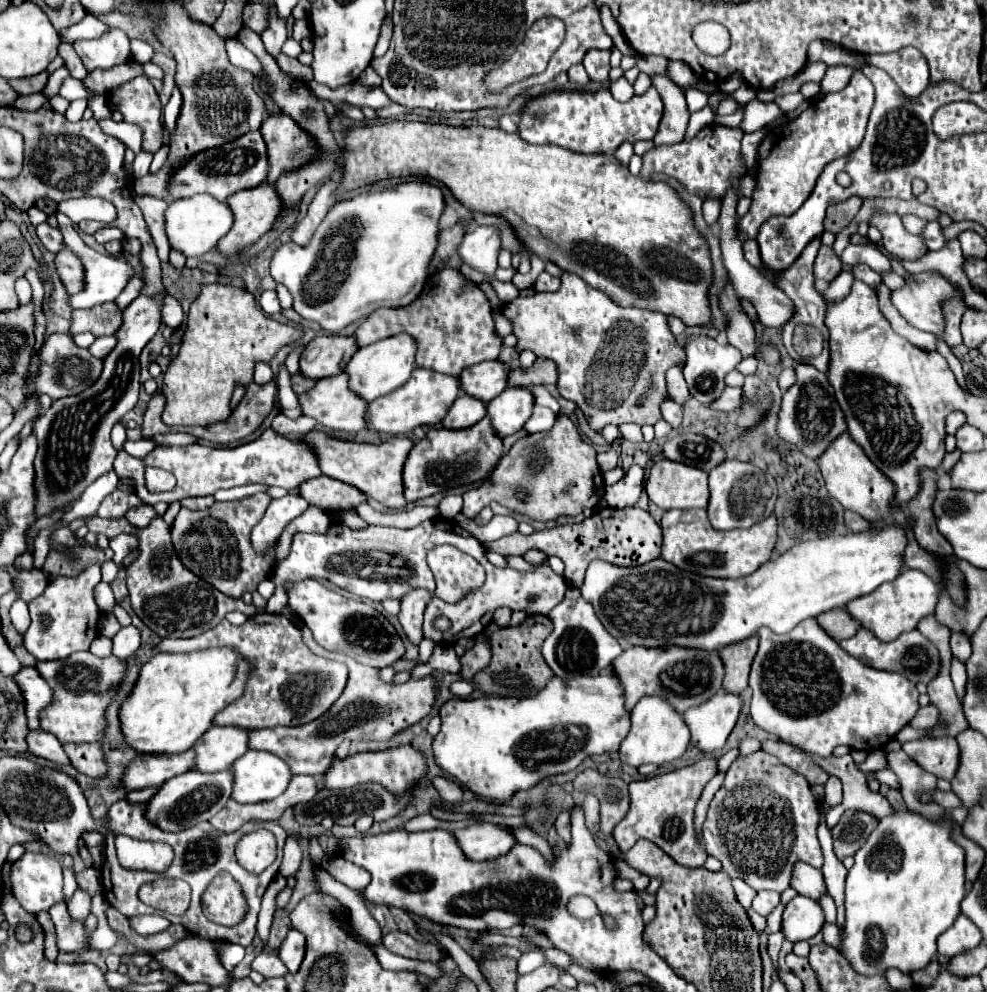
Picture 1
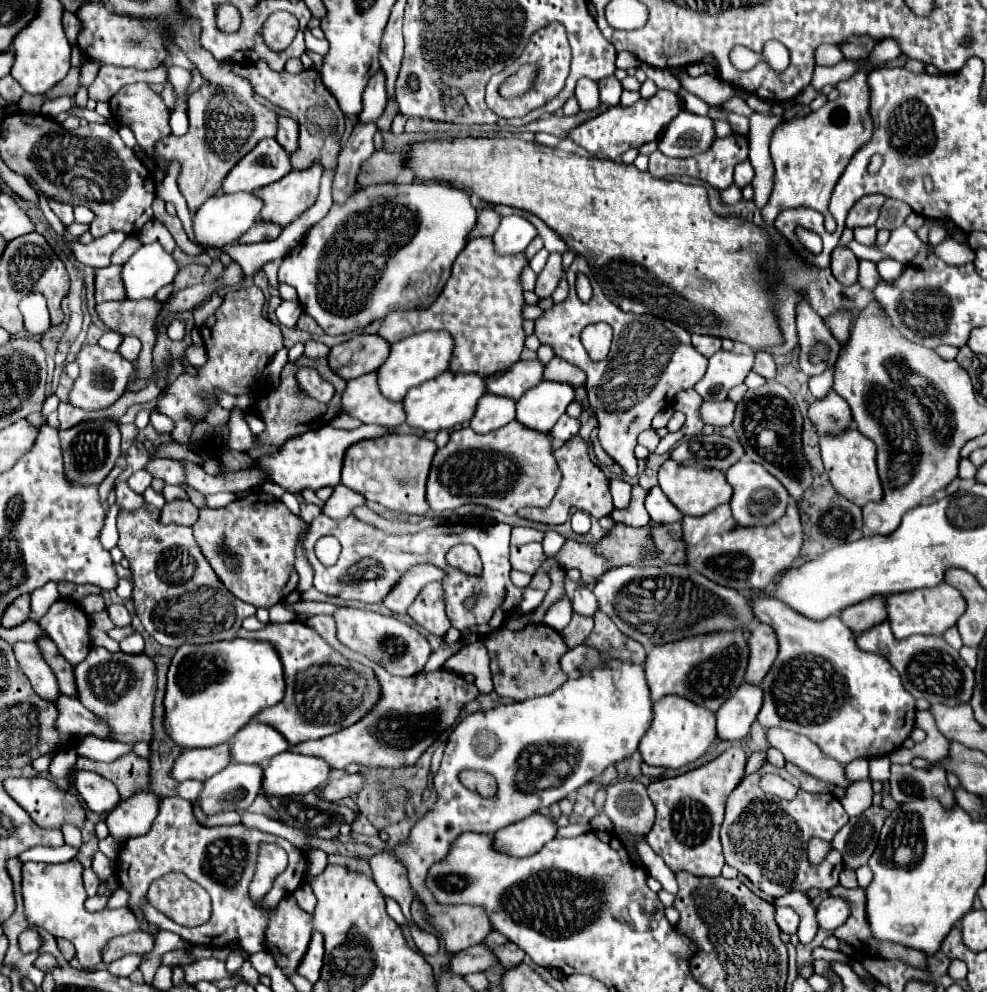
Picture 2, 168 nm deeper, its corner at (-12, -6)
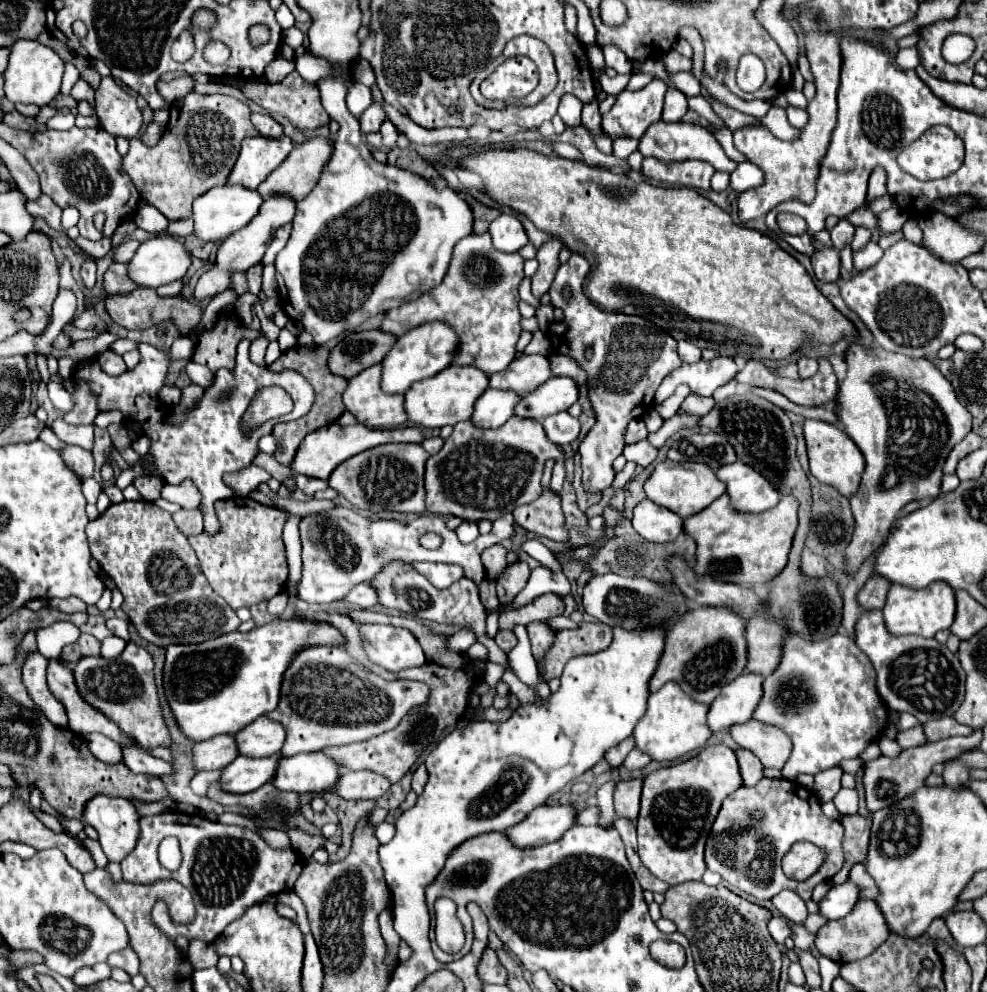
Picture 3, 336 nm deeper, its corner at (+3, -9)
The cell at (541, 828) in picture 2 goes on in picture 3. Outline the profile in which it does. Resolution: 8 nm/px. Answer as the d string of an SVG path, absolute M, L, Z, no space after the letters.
M586 801L556 803L536 807L522 823L508 829L508 837L518 847L536 847L554 843L576 823L576 817L588 807Z

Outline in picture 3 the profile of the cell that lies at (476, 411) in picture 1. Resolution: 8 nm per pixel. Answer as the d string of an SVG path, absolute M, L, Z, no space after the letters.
M488 387L480 401L476 401L472 423L480 429L496 429L514 415L514 407L520 403L520 399L522 395L516 395L516 391L500 391Z

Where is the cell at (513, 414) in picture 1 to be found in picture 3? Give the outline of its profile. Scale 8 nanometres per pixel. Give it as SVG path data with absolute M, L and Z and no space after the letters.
M552 377L544 385L540 385L536 391L522 397L522 401L516 405L516 415L540 421L544 419L544 415L554 415L556 411L564 411L576 401L578 401L578 383L570 377Z

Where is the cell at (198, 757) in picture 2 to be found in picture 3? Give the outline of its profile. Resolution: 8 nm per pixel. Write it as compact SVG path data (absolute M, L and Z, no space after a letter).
M218 735L216 739L208 739L204 743L194 745L194 763L198 771L224 769L238 755L240 753L236 751L236 741L228 735Z

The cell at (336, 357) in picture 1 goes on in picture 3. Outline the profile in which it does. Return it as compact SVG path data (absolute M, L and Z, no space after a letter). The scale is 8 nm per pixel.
M380 329L350 333L332 349L328 367L336 375L352 379L352 375L380 363L394 343L396 335Z

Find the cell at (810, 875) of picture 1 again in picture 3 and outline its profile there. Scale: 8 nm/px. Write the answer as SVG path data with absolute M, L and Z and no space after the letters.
M860 899L858 905L850 911L850 915L838 921L828 921L824 927L820 927L820 931L816 933L816 949L820 951L820 955L836 963L850 963L868 957L880 943L886 941L888 935L890 935L890 927L882 911L876 907L876 903Z

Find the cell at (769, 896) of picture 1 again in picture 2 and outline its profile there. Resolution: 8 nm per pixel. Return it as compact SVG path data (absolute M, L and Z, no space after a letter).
M789 906L777 908L775 910L775 922L781 928L781 932L795 934L797 932L797 926L799 926L799 914L793 908L789 908Z

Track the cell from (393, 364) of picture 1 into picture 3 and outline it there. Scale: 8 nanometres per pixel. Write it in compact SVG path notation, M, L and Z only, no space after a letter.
M436 321L436 323L426 323L408 331L406 335L398 337L396 345L388 353L388 357L382 361L384 365L382 389L386 393L406 393L412 383L426 377L434 377L442 369L450 367L456 355L456 347L458 347L458 335L456 331L452 331L452 327L448 327L448 323Z

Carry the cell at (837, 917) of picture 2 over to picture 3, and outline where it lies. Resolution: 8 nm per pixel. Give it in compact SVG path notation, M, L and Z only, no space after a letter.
M846 881L842 885L834 885L826 893L826 897L820 901L820 911L826 915L826 919L842 919L852 911L856 899L860 899L860 887Z

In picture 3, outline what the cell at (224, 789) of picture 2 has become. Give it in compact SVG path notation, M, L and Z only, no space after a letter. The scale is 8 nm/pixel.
M282 753L252 759L246 755L236 757L228 767L222 769L222 789L230 793L250 793L270 783L276 773L276 763L282 759Z

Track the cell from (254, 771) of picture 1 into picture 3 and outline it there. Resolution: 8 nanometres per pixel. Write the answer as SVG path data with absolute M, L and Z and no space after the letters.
M322 751L280 759L274 785L294 793L322 793L336 789L342 767Z

